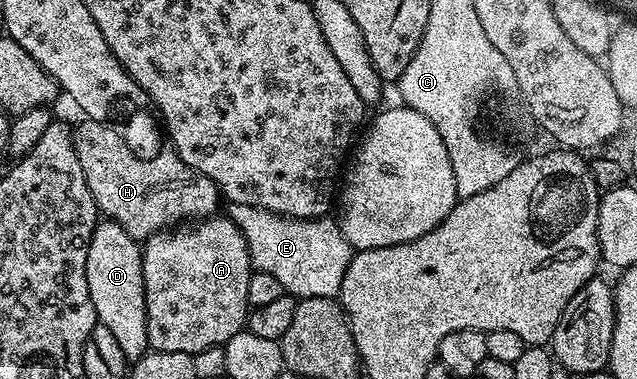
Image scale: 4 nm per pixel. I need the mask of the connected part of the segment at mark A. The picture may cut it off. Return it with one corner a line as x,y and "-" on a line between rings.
219,216
204,217
198,223
183,223
174,231
154,233
142,246
147,344
156,353
205,351
205,347
224,346
233,335
244,332
249,312
249,279
253,272
249,247
245,235
233,224
230,216

